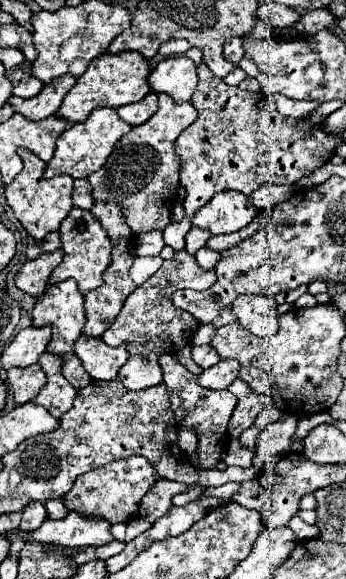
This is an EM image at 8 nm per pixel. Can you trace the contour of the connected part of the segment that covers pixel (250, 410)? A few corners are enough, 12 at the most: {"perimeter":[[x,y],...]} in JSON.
{"perimeter":[[236,378],[228,390],[238,404],[228,422],[228,434],[238,438],[254,424],[256,414],[272,406],[272,398],[254,394]]}

